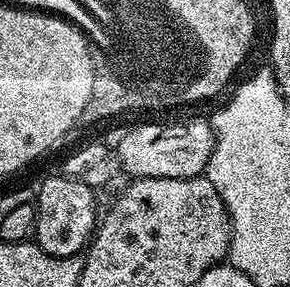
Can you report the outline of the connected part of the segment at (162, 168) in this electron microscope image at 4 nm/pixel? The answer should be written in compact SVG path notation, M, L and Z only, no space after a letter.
M206 119L204 120L179 120L176 124L139 124L136 128L131 128L119 140L119 148L117 144L117 155L119 157L119 167L125 173L128 172L128 177L140 180L141 178L193 178L206 173L207 163L213 154L213 146L215 145L215 131L210 126Z

